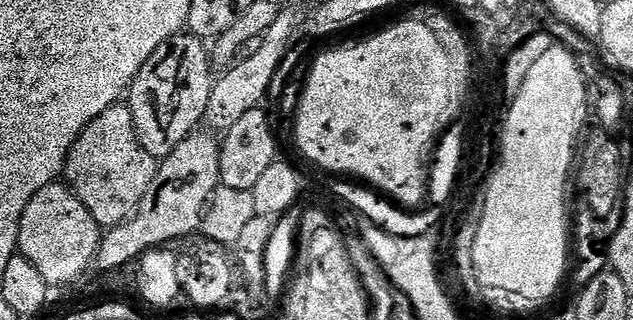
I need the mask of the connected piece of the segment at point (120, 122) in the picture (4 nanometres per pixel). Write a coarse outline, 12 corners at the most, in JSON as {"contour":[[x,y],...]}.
{"contour":[[127,105],[70,149],[63,178],[102,229],[123,227],[153,190]]}

